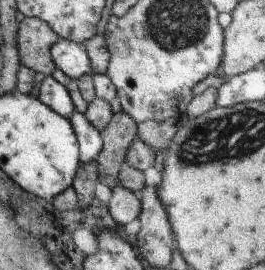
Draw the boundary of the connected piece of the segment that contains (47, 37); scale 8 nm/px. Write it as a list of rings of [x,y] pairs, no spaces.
[[[25,16],[19,23],[22,64],[44,75],[52,75],[57,68],[52,48],[60,42],[60,34],[39,17]]]

